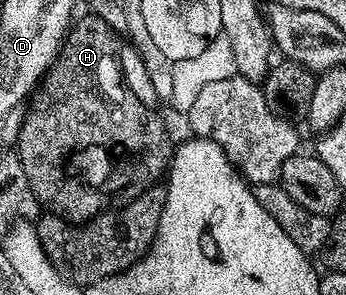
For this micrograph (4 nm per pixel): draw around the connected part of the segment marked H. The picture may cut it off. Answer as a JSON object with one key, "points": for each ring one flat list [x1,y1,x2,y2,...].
{"points":[[86,17,80,22,78,19,68,29,67,37,59,47,59,55,34,91,31,107,26,107,23,115,23,127,17,143,17,155,28,177,29,188,35,186,40,198,75,217,94,214,108,202,122,201,138,194,162,170,164,163,171,163,173,153,173,141,167,135,162,120,155,115,156,111,141,104,141,100,137,100,137,96,133,96,123,83,116,31,105,24,105,20]]}

